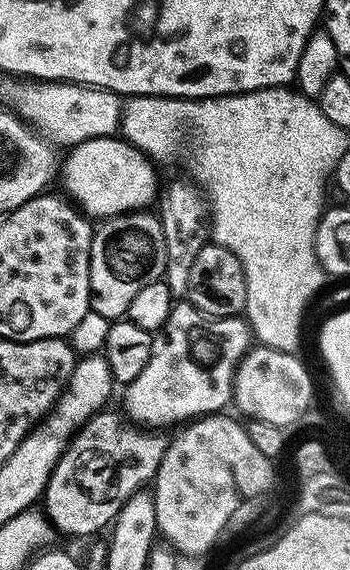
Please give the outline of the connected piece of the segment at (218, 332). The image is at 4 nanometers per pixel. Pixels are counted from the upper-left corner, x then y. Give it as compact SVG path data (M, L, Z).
M181 300L174 303L169 312L169 316L165 320L165 324L160 330L152 337L151 340L151 355L149 356L149 364L145 364L145 368L141 372L141 376L137 376L137 380L126 383L125 389L127 390L123 394L123 406L127 409L126 417L130 419L135 426L139 428L165 428L161 426L171 426L174 422L178 424L186 423L196 417L206 417L211 413L220 413L227 404L232 403L233 397L233 382L237 365L241 359L245 357L245 354L250 349L253 342L253 333L246 319L242 317L227 317L221 319L214 319L207 317L200 310L196 309L194 305L190 304L187 300Z

